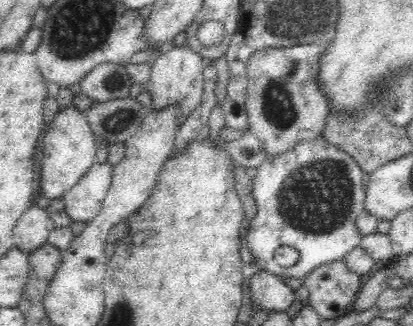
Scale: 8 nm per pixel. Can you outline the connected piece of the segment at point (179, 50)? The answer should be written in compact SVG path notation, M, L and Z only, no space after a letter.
M186 43L180 45L169 44L151 61L151 76L146 87L152 98L153 109L164 109L172 103L179 103L179 115L184 122L186 117L196 109L200 103L204 89L205 78L202 72L205 68L205 58Z

